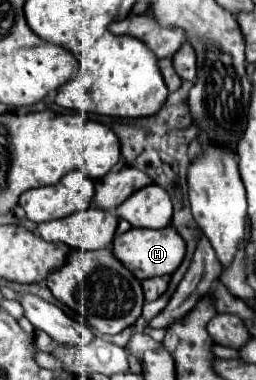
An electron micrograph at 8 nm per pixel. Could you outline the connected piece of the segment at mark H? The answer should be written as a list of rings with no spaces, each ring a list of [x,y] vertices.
[[[167,225],[163,229],[129,229],[127,233],[115,237],[113,255],[123,265],[127,265],[127,269],[133,269],[133,273],[137,273],[137,279],[171,275],[185,257],[185,241],[177,229],[173,229],[173,225]]]

